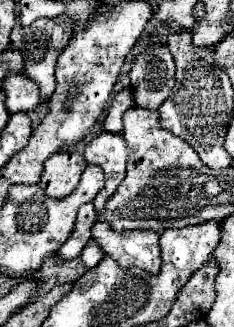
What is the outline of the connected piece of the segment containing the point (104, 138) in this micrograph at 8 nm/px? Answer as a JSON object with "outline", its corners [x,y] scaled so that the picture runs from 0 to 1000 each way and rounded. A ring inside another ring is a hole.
{"outline":[[[427,407],[368,443],[368,462],[359,462],[368,492],[436,511],[453,541],[453,566],[402,615],[402,633],[419,651],[444,645],[462,602],[487,596],[487,584],[504,578],[504,566],[538,535],[538,474],[547,474],[547,456],[521,413],[504,419],[487,407]]]}

